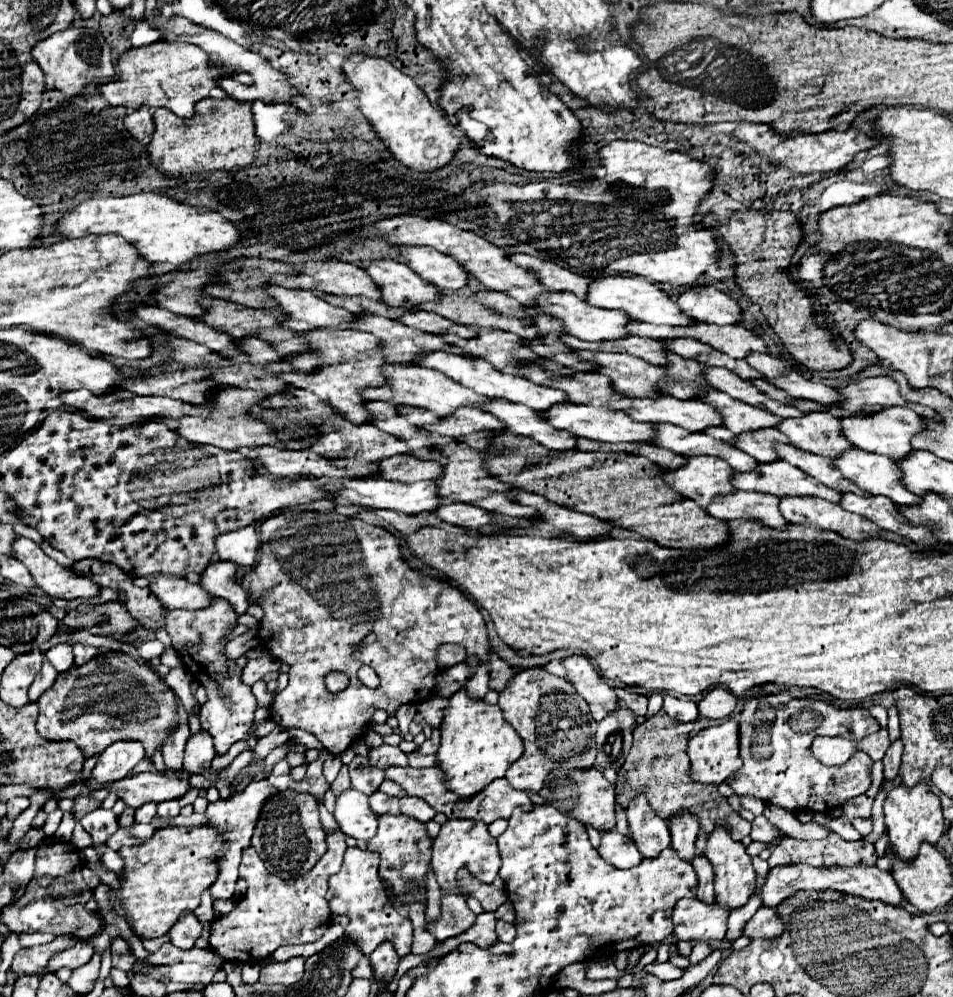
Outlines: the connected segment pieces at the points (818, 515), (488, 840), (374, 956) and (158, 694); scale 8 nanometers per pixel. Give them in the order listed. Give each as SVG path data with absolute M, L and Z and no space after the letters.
M786 497L786 499L780 499L778 507L782 511L782 517L790 523L806 523L810 527L836 531L846 539L862 541L862 539L878 537L880 533L880 529L868 519L862 519L860 515L844 511L838 503L830 503L826 499Z
M448 819L442 827L438 837L432 841L432 869L436 873L440 889L450 893L460 893L456 885L456 871L466 867L472 875L476 875L482 883L492 883L500 869L500 853L496 839L488 833L486 823L478 823L474 819Z
M380 943L378 949L370 953L370 961L374 967L374 977L376 981L390 981L398 969L400 955L394 951L394 945L390 943Z
M100 648L100 657L96 657L82 667L70 667L70 671L60 673L54 685L40 695L36 701L40 707L36 729L48 741L74 741L86 757L102 753L110 743L120 739L136 739L146 747L146 757L154 753L156 747L162 747L166 733L178 725L174 695L170 687L160 679L160 675L150 675L146 665L138 665L126 655L108 655L108 649Z

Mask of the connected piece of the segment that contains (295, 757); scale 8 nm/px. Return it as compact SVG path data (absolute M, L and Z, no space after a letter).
M292 745L290 751L286 753L286 761L288 761L288 765L290 765L290 767L302 765L302 763L304 763L304 751L306 751L304 745Z

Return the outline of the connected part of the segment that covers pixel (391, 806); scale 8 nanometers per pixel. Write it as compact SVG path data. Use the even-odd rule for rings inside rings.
M374 791L374 793L368 797L368 803L370 803L370 807L372 807L372 811L374 811L376 815L400 811L400 809L398 809L398 799L388 797L388 795L380 793L380 791Z

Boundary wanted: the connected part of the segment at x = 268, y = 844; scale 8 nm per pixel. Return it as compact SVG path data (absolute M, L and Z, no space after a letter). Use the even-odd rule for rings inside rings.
M282 791L272 795L262 807L262 817L258 819L252 835L252 847L264 859L270 873L306 873L308 869L312 869L326 851L324 829L320 827L316 799L310 793L298 791Z

